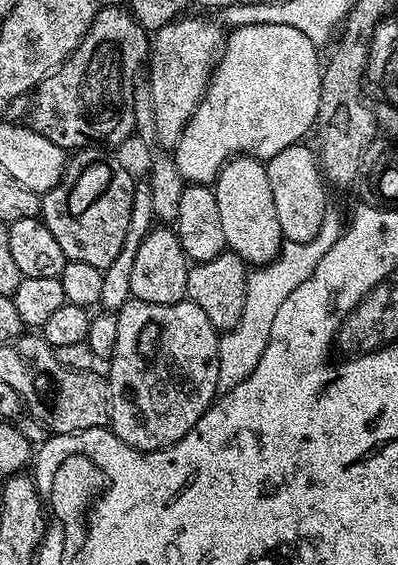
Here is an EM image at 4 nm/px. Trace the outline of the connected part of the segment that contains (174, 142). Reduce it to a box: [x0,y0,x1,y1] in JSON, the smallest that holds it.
[148,17,226,152]

